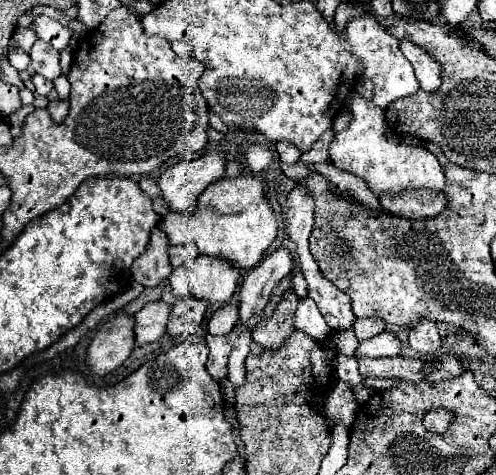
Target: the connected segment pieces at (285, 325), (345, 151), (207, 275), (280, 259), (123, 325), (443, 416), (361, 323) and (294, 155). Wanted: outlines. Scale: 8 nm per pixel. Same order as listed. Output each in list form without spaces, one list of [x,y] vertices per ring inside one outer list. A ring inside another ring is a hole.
[[[289,288],[289,292],[285,292],[281,296],[273,314],[269,318],[261,320],[253,328],[253,340],[257,344],[261,344],[263,348],[279,348],[281,342],[295,330],[293,314],[295,314],[299,302],[301,302],[301,298],[293,292],[293,288]]]
[[[357,92],[351,94],[347,100],[347,108],[351,110],[353,118],[343,132],[337,132],[331,146],[329,146],[329,162],[353,176],[359,176],[369,190],[381,198],[383,194],[399,196],[409,186],[429,188],[433,192],[441,192],[445,188],[445,174],[437,162],[437,156],[423,146],[403,146],[393,144],[385,138],[383,131],[386,129],[385,112],[375,106],[371,100],[365,100]]]
[[[197,256],[177,266],[169,276],[171,292],[177,298],[193,296],[211,304],[227,304],[235,294],[241,272],[227,260]]]
[[[279,248],[255,266],[247,274],[247,280],[243,278],[239,288],[239,318],[243,322],[265,310],[273,288],[291,274],[291,268],[293,254],[287,248]]]
[[[119,314],[105,322],[87,348],[87,366],[95,376],[105,376],[121,366],[133,348],[133,318]]]
[[[431,408],[423,416],[423,426],[435,434],[445,434],[451,424],[453,424],[453,412],[449,412],[447,408]]]
[[[357,318],[353,324],[353,332],[357,336],[357,340],[369,340],[377,334],[381,334],[381,330],[385,330],[385,320],[381,318]]]
[[[277,142],[277,152],[279,152],[279,158],[281,158],[281,162],[285,162],[285,164],[297,164],[299,162],[299,156],[301,156],[301,152],[297,152],[297,148],[293,146],[293,144],[289,144],[289,142]]]

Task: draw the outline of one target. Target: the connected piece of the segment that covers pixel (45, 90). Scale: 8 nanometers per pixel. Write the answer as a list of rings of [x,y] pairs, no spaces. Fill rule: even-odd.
[[[35,74],[31,80],[33,80],[33,84],[35,84],[37,94],[41,94],[41,96],[47,96],[47,94],[53,90],[53,82],[45,80],[41,74]]]

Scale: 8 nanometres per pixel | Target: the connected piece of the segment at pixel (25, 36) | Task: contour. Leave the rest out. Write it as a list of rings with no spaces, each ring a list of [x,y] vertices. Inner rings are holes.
[[[29,26],[29,28],[21,30],[21,32],[17,32],[17,34],[11,38],[11,42],[9,42],[9,44],[15,44],[15,46],[23,48],[25,52],[29,52],[29,50],[31,50],[31,46],[35,44],[35,40],[37,40],[37,32]]]

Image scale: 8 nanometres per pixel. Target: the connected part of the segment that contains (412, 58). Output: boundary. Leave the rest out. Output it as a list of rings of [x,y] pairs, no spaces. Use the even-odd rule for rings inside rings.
[[[401,40],[401,52],[413,64],[415,76],[417,76],[423,90],[433,92],[433,90],[437,90],[441,86],[439,64],[435,60],[431,60],[425,50],[421,50],[417,44],[413,44],[409,40]]]

